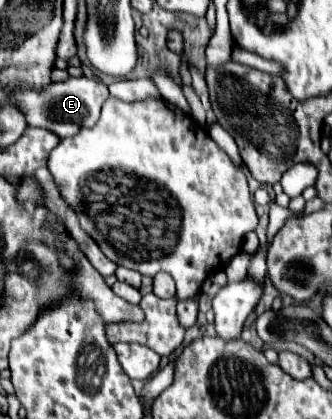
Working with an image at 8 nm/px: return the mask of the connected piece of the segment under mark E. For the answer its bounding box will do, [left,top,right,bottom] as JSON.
[16,77,110,139]

